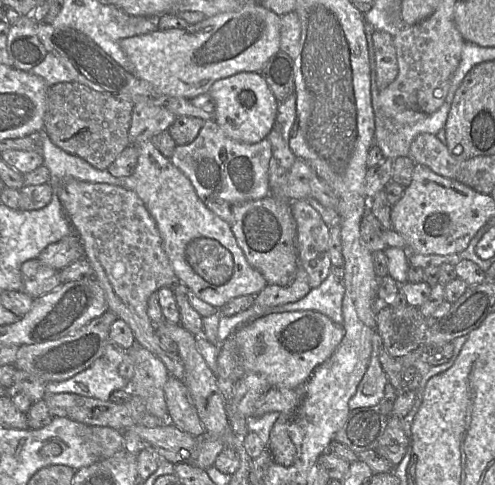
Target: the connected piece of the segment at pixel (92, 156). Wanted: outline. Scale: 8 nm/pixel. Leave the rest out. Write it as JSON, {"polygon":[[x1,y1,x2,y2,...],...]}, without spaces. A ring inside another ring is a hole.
{"polygon":[[71,81,49,86,46,96,44,131,62,150,74,154,93,167,104,170,130,145,129,129,134,104]]}

